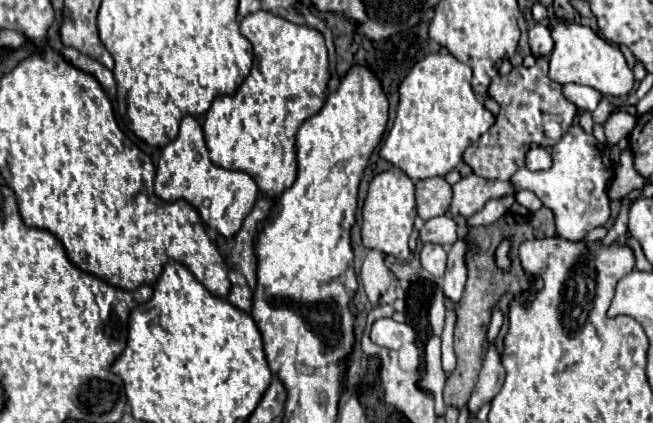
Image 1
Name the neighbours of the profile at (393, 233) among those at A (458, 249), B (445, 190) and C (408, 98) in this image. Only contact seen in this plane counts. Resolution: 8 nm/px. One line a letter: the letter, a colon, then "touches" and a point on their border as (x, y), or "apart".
A: apart
B: touches (415, 198)
C: touches (403, 171)

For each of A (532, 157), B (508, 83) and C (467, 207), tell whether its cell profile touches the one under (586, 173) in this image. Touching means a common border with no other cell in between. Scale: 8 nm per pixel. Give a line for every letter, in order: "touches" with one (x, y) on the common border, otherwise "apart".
A: touches (542, 169)
B: touches (560, 137)
C: touches (511, 187)

